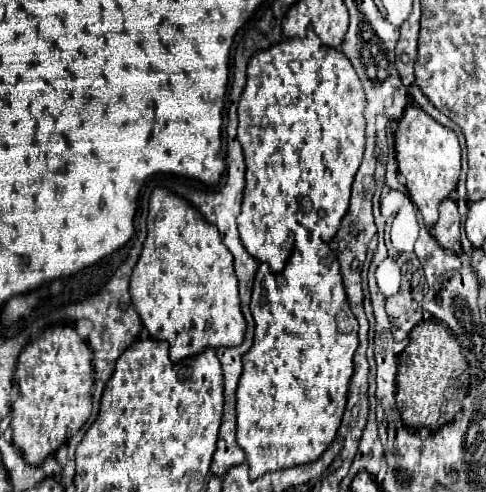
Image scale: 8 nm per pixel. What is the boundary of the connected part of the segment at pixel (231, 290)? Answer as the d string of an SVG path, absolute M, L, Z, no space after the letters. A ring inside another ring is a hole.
M155 188L149 200L147 216L147 240L143 244L137 266L133 268L129 282L131 302L141 316L143 326L149 330L151 338L169 342L171 362L199 354L205 346L237 346L245 334L245 320L239 308L237 278L233 270L233 256L221 242L217 228L199 214L199 210L185 198L167 192L165 188Z

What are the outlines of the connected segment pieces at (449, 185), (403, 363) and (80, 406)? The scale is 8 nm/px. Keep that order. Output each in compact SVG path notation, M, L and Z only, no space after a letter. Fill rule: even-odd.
M409 104L397 122L395 130L395 154L399 172L405 176L409 198L417 204L425 224L431 228L439 216L439 202L447 198L461 174L461 148L457 134L443 124L437 124L423 108Z
M437 320L419 322L411 334L407 348L399 354L395 402L401 420L409 428L439 430L453 420L469 388L469 364L461 354L457 338Z
M73 326L47 328L35 342L21 350L17 358L15 382L19 396L11 406L13 442L23 450L25 458L41 462L41 458L55 454L59 444L77 434L91 414L91 350Z

